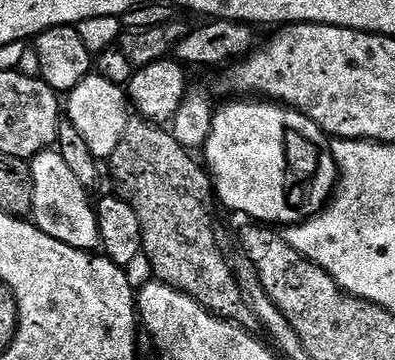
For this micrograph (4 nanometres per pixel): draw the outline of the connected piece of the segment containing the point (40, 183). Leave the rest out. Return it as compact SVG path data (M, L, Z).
M58 150L42 151L30 160L30 164L33 189L30 218L35 226L73 249L94 252L99 247L99 226L93 199L87 196L90 195L88 188L77 181L76 175L69 169L69 165L65 165Z

